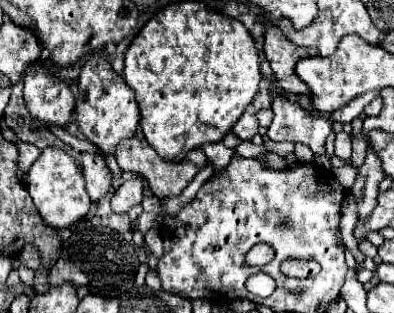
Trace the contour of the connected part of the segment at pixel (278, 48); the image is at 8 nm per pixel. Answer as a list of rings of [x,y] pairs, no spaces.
[[[269,26],[265,32],[263,52],[283,92],[307,94],[307,86],[299,80],[299,76],[295,76],[295,64],[301,58],[317,56],[317,48],[299,48],[289,38],[285,38],[277,26]]]

